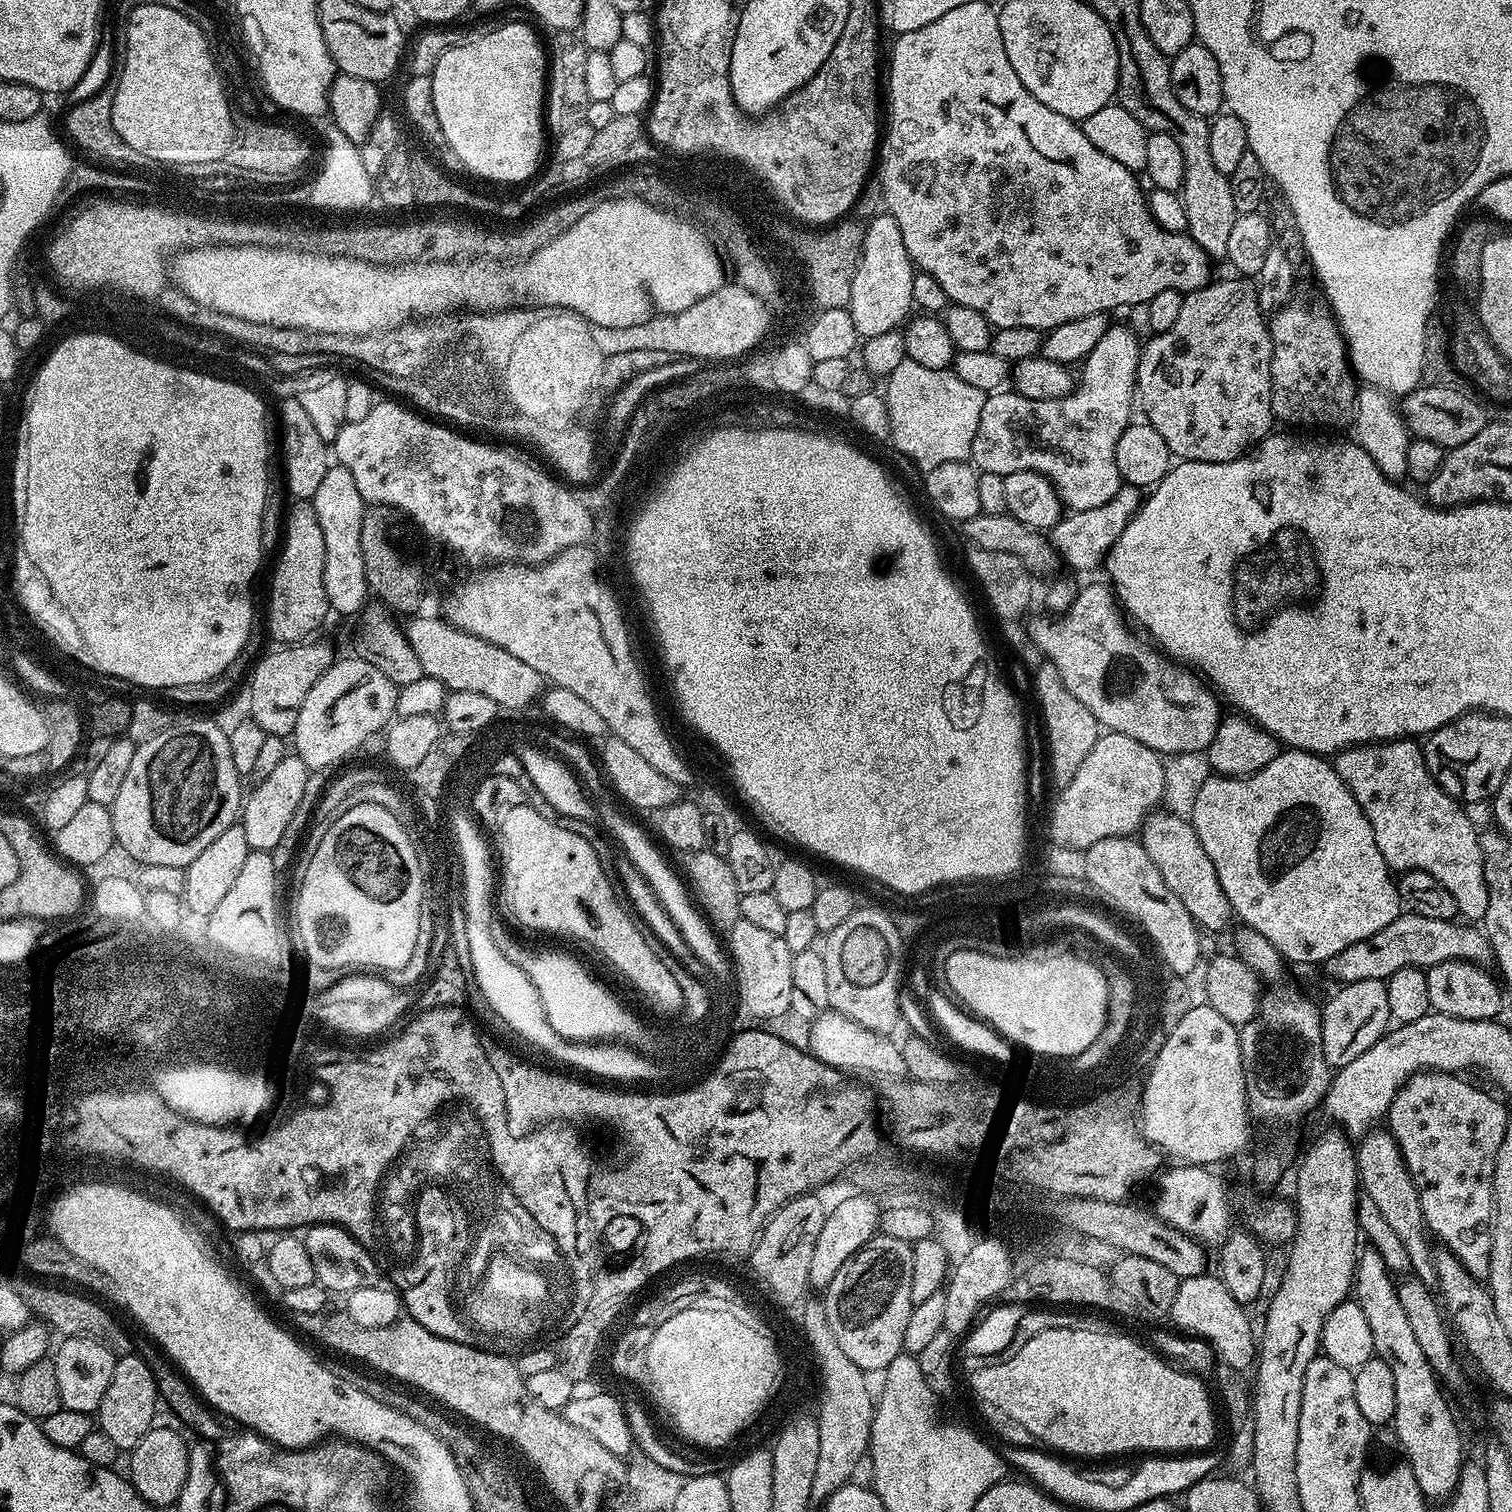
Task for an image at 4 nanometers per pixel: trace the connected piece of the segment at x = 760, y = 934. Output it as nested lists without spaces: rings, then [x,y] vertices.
[[[741,920],[730,930],[732,950],[730,959],[734,965],[735,981],[739,992],[739,1003],[743,1011],[762,1020],[792,1012],[792,996],[795,994],[794,979],[791,977],[793,953],[786,946],[783,936],[769,934],[759,926]]]

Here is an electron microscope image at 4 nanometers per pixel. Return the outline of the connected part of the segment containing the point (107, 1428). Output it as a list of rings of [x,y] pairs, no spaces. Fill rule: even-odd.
[[[121,1355],[114,1366],[110,1386],[106,1386],[106,1394],[102,1394],[98,1413],[99,1431],[104,1432],[118,1450],[136,1448],[138,1442],[142,1442],[142,1438],[157,1423],[156,1404],[158,1405],[156,1379],[150,1366],[140,1355]]]

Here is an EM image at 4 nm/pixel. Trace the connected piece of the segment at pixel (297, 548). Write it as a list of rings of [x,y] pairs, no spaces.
[[[296,502],[291,506],[293,508],[288,512],[288,521],[284,524],[284,545],[280,548],[276,569],[272,572],[272,589],[268,592],[268,632],[280,646],[307,641],[311,637],[308,635],[330,616],[324,585],[326,542],[322,539],[322,526],[318,526],[318,514],[314,514],[311,503],[308,502]]]

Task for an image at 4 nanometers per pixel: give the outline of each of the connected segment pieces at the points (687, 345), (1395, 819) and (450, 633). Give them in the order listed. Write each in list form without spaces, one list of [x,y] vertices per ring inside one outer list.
[[[725,283],[718,291],[699,299],[686,310],[657,314],[646,322],[621,328],[592,328],[594,346],[598,346],[601,357],[628,356],[639,354],[644,348],[693,352],[697,355],[739,359],[746,346],[756,342],[756,338],[766,328],[766,316],[762,306],[754,300],[748,289]]]
[[[1415,739],[1390,740],[1378,744],[1361,744],[1345,748],[1335,753],[1334,767],[1338,778],[1346,782],[1350,794],[1362,806],[1362,814],[1370,822],[1370,830],[1374,830],[1374,842],[1378,842],[1378,850],[1382,850],[1382,858],[1393,873],[1403,874],[1413,870],[1422,870],[1434,874],[1450,894],[1454,894],[1456,911],[1465,921],[1483,921],[1488,901],[1488,887],[1484,881],[1484,855],[1480,849],[1478,828],[1463,812],[1461,801],[1457,797],[1446,794],[1438,782],[1426,770],[1424,753]]]
[[[416,614],[411,617],[412,620],[404,628],[404,637],[410,642],[414,654],[418,657],[418,662],[422,662],[422,670],[425,676],[434,678],[442,682],[449,693],[456,691],[469,691],[471,693],[482,694],[483,697],[490,698],[495,702],[500,710],[506,708],[528,708],[532,703],[541,699],[542,693],[546,688],[546,681],[538,670],[526,666],[526,662],[514,658],[507,650],[502,650],[474,634],[466,634],[466,630],[454,627],[448,623],[447,619],[436,616],[420,616]]]

